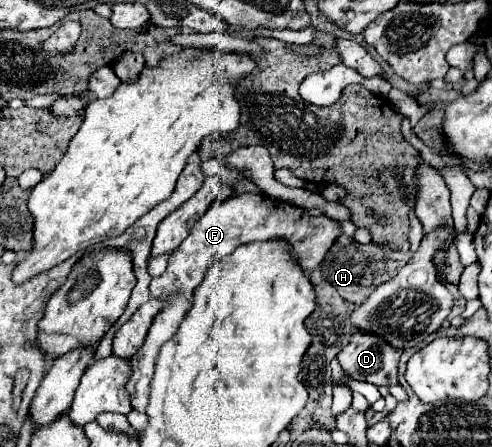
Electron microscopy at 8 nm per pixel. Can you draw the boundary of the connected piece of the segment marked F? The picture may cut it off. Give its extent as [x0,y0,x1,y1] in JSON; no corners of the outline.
[126,193,340,411]

